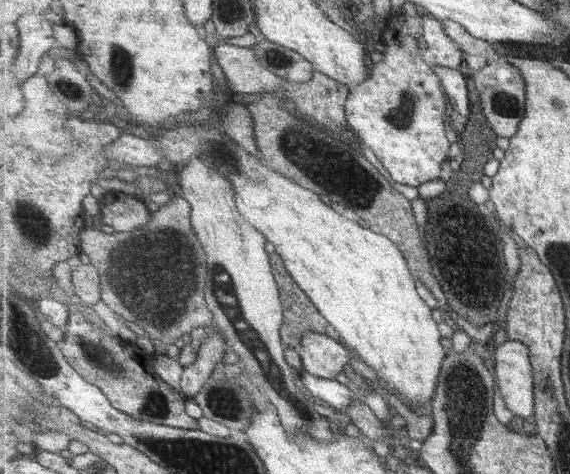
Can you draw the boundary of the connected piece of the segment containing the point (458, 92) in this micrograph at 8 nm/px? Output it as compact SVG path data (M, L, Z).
M436 65L434 73L439 75L440 84L449 100L451 110L456 110L466 118L470 115L470 90L466 77L458 69Z

